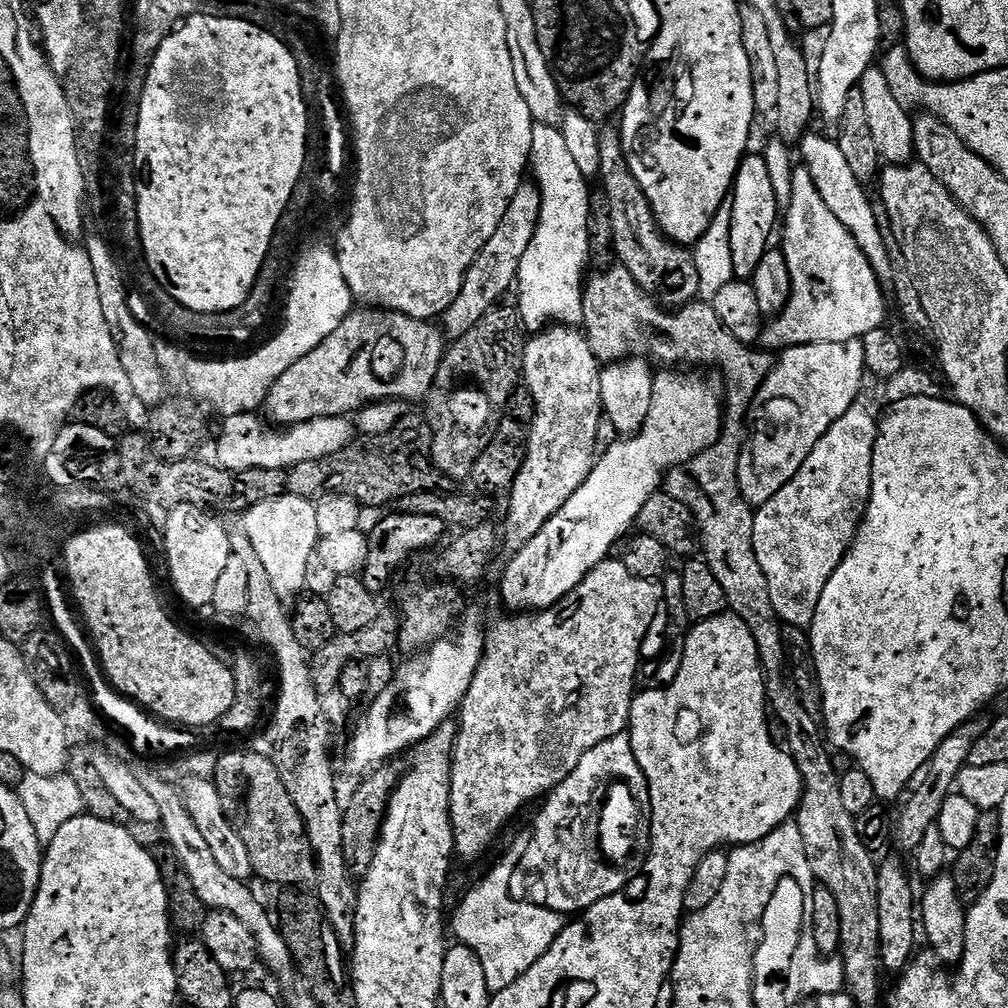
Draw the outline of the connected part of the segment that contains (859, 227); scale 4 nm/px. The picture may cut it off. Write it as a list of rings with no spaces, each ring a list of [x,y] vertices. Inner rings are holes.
[[[808,134],[799,141],[800,156],[803,167],[808,169],[814,186],[818,186],[818,194],[822,194],[822,202],[826,202],[828,209],[834,213],[834,218],[854,234],[854,242],[866,254],[870,266],[876,271],[876,277],[882,282],[891,281],[892,271],[890,270],[890,258],[886,254],[886,246],[882,242],[882,230],[878,226],[878,218],[874,218],[874,200],[867,196],[865,185],[854,178],[850,166],[842,150],[836,144],[835,139],[827,140],[824,136],[812,136]]]

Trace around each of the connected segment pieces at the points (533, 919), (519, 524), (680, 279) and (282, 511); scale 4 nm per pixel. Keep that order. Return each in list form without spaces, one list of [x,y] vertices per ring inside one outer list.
[[[524,835],[513,842],[504,861],[477,888],[469,890],[456,917],[450,920],[451,931],[452,928],[456,931],[455,939],[478,954],[478,962],[482,962],[482,971],[486,973],[486,986],[492,994],[506,990],[506,986],[514,986],[514,982],[518,982],[518,978],[522,978],[522,974],[526,974],[526,970],[554,946],[566,923],[565,913],[512,897],[510,882],[521,867],[528,841],[529,837]]]
[[[566,324],[549,326],[535,333],[524,345],[522,380],[534,394],[536,417],[528,437],[528,451],[518,478],[507,493],[508,517],[502,524],[502,540],[512,550],[520,548],[590,478],[598,459],[595,435],[603,413],[601,361],[590,350],[588,337],[579,327]]]
[[[605,127],[600,134],[602,150],[602,166],[598,177],[602,182],[602,190],[610,202],[610,222],[614,222],[614,246],[616,260],[630,274],[634,274],[634,282],[642,286],[642,290],[653,296],[657,302],[673,309],[683,304],[693,303],[699,297],[698,266],[694,262],[692,252],[687,247],[675,244],[660,231],[660,223],[656,221],[654,210],[642,190],[638,186],[638,178],[630,170],[626,162],[624,147],[620,141],[620,133],[615,127]]]
[[[285,494],[254,505],[242,516],[244,533],[250,538],[258,558],[262,558],[262,566],[266,566],[270,582],[274,582],[278,598],[286,602],[295,601],[305,591],[306,566],[317,551],[317,543],[321,539],[316,507],[311,500]]]

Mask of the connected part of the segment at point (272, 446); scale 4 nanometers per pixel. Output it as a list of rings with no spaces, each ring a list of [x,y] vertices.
[[[251,412],[223,417],[222,423],[224,425],[220,428],[220,441],[216,444],[216,457],[214,457],[215,463],[219,467],[225,468],[227,472],[241,472],[242,470],[250,470],[251,468],[265,468],[266,470],[283,468],[287,470],[293,468],[298,462],[310,462],[323,456],[338,454],[347,444],[352,443],[354,439],[353,421],[342,416],[318,418],[305,424],[293,424],[285,427],[283,430],[276,426],[264,428],[265,421],[263,419],[260,421],[258,417],[259,415]]]

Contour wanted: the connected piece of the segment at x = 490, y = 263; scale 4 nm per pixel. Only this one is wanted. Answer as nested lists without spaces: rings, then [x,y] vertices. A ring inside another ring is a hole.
[[[532,182],[520,184],[518,190],[514,190],[514,198],[510,198],[510,206],[506,206],[506,214],[502,214],[502,222],[498,222],[498,230],[494,230],[490,242],[482,246],[482,250],[468,267],[458,298],[454,298],[452,305],[443,314],[442,331],[445,337],[453,341],[461,340],[484,315],[503,301],[500,299],[511,288],[513,291],[520,275],[522,254],[530,250],[530,242],[534,238],[534,230],[538,226],[538,218],[541,214],[540,189]]]

